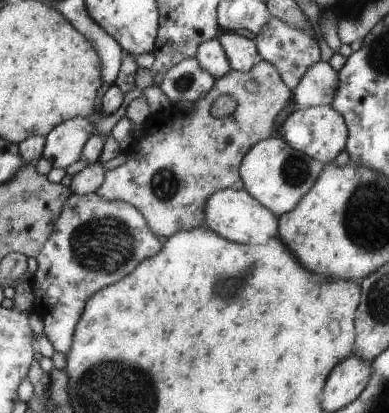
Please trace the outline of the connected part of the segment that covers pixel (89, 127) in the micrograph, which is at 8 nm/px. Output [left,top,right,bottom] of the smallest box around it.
[42,118,96,169]

